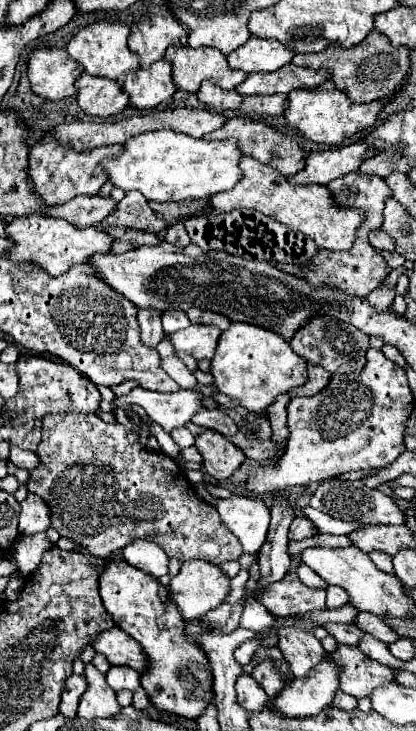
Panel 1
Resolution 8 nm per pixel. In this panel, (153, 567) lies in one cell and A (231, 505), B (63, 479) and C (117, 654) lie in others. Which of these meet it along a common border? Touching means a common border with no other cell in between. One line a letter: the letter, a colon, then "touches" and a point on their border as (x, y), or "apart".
A: apart
B: touches (151, 541)
C: apart

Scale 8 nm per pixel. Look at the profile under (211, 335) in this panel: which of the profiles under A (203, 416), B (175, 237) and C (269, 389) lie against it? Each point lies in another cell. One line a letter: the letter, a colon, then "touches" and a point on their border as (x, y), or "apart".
A: apart
B: apart
C: touches (217, 345)

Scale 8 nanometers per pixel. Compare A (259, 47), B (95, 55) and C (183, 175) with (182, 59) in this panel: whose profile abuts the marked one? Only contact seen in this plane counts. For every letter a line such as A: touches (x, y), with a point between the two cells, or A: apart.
A: touches (234, 69)
B: apart
C: apart

